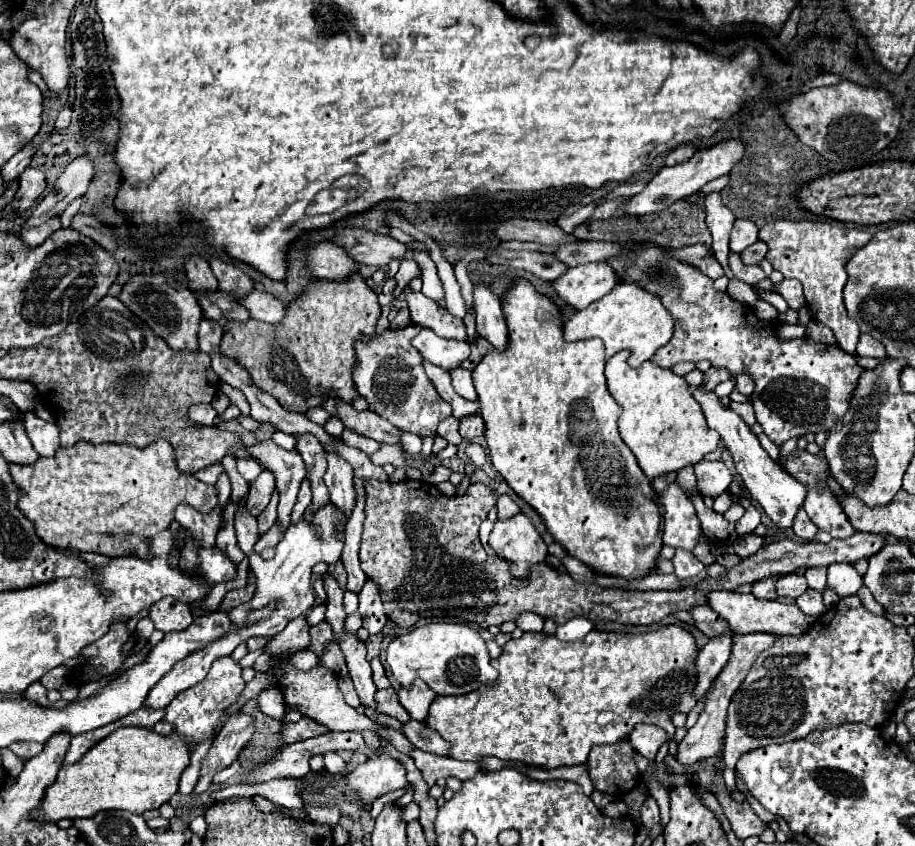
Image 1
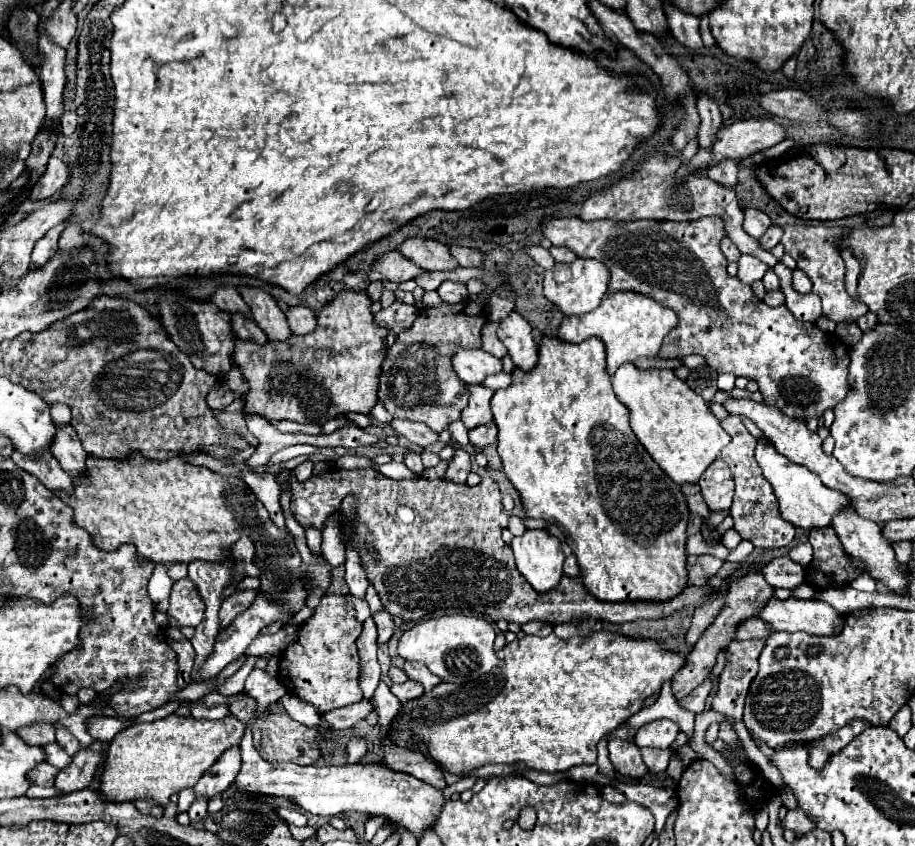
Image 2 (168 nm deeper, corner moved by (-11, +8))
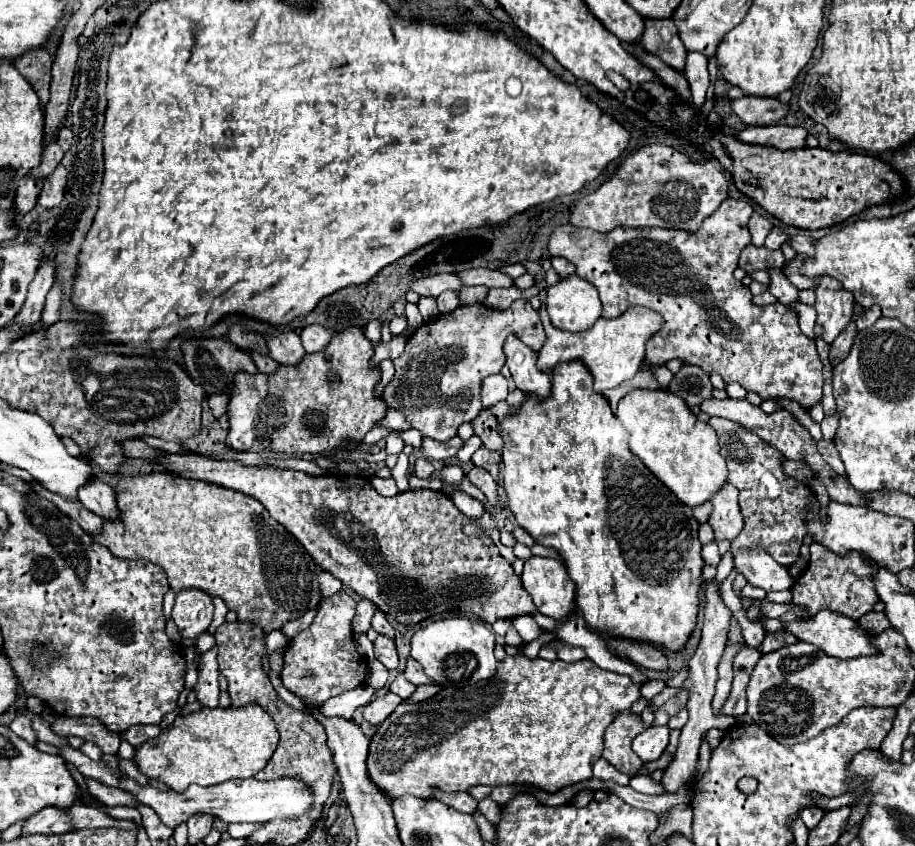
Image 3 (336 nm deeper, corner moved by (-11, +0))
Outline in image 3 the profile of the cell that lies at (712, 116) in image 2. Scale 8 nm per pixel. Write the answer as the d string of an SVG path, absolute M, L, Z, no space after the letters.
M688 51L686 55L686 67L684 67L684 75L690 83L690 91L692 91L692 105L696 109L700 109L706 101L706 91L710 87L710 75L708 75L708 59L702 53L694 53Z

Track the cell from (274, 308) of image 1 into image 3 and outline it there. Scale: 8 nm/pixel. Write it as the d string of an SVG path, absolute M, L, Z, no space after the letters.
M306 325L300 333L300 339L302 339L302 345L308 353L314 353L314 351L322 351L328 341L332 337L332 331L330 329L324 329L322 325Z

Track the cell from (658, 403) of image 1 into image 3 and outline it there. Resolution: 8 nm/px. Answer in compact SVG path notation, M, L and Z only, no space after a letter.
M634 389L618 403L616 417L630 433L630 451L688 507L708 501L726 483L726 461L720 457L718 433L698 421L682 397L666 389Z

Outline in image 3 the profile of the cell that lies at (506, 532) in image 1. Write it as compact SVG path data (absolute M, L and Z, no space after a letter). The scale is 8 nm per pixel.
M528 557L524 561L522 583L542 615L564 619L572 611L576 587L560 559Z

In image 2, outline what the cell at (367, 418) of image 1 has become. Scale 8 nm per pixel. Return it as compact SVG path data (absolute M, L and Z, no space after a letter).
M394 419L390 425L398 437L406 437L410 443L414 443L418 447L430 447L430 445L438 443L438 433L434 433L430 427L426 427L422 423Z

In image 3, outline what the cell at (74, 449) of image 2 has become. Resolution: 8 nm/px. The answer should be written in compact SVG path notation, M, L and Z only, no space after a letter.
M94 477L94 481L90 481L90 485L84 485L82 489L78 489L78 499L82 501L82 505L86 509L90 509L92 513L96 513L100 517L114 519L118 515L112 487L98 477Z

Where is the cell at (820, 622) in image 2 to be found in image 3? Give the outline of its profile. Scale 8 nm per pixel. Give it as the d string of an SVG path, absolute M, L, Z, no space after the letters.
M822 611L816 613L814 617L806 617L806 619L798 619L798 621L790 621L784 623L784 629L788 633L794 633L796 639L806 641L816 645L818 649L822 649L824 653L830 653L832 657L838 659L848 659L848 657L860 657L860 655L870 655L876 649L870 645L870 637L866 635L866 631L850 617L844 617L840 613L830 613L830 611Z

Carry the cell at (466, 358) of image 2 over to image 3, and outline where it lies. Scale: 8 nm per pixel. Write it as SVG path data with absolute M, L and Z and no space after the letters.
M498 373L498 375L490 375L490 377L482 379L480 395L482 395L482 405L484 405L484 407L490 407L490 405L506 399L506 395L508 395L506 377Z

